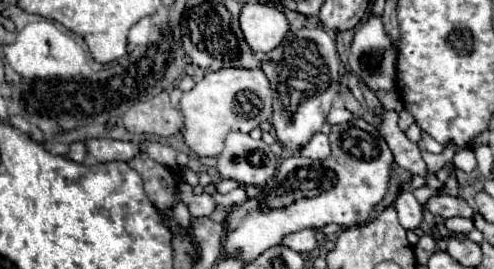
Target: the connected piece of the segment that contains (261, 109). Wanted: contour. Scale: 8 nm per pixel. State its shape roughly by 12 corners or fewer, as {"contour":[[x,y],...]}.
{"contour":[[262,69],[206,73],[180,99],[198,157],[272,115]]}

